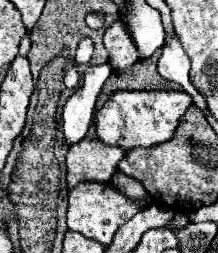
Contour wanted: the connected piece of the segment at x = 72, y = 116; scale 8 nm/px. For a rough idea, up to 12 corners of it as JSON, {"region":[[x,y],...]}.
{"region":[[87,67],[61,119],[67,143],[79,143],[93,121],[111,67]]}

